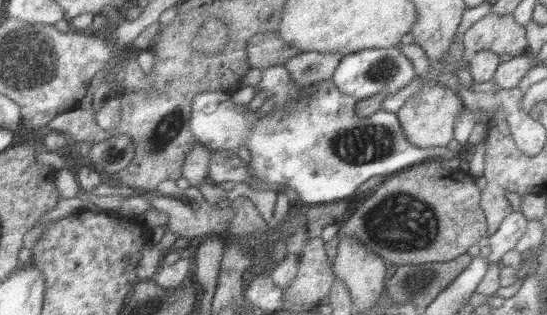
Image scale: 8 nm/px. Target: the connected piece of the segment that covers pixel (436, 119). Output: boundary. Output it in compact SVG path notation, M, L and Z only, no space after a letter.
M426 82L418 92L414 92L414 96L410 100L406 100L400 110L396 112L402 130L408 138L410 144L414 144L416 148L440 148L454 140L454 122L458 118L460 112L464 112L466 106L462 106L460 98L456 96L456 92L448 90L442 84L434 84L434 82Z

